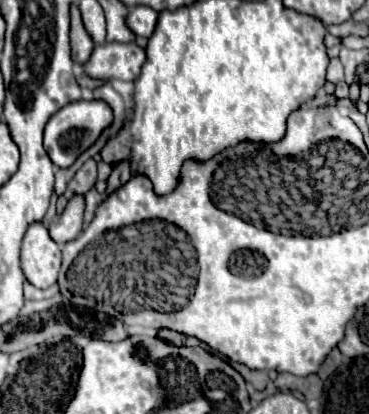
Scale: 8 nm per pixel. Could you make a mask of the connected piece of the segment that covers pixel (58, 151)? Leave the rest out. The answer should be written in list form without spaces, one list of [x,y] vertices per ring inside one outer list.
[[[97,100],[71,102],[49,118],[43,132],[43,148],[55,166],[69,168],[75,162],[75,158],[83,154],[99,138],[103,128],[107,128],[111,122],[113,122],[113,112],[109,110],[109,106],[105,106],[105,102]]]

